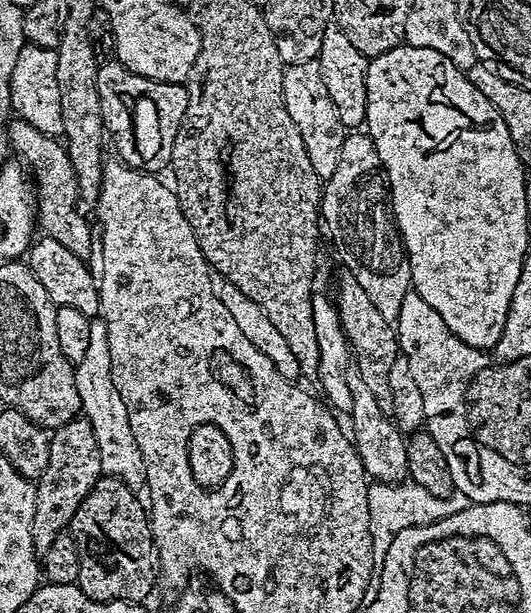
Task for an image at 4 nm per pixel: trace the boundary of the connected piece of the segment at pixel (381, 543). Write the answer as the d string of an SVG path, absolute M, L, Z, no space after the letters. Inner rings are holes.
M410 479L398 483L376 481L368 484L367 494L371 515L371 550L377 563L382 563L389 551L389 543L393 543L393 539L401 535L401 531L409 531L409 527L425 527L429 523L437 523L449 515L457 515L457 511L467 508L469 504L463 493L456 491L449 497L438 497Z

